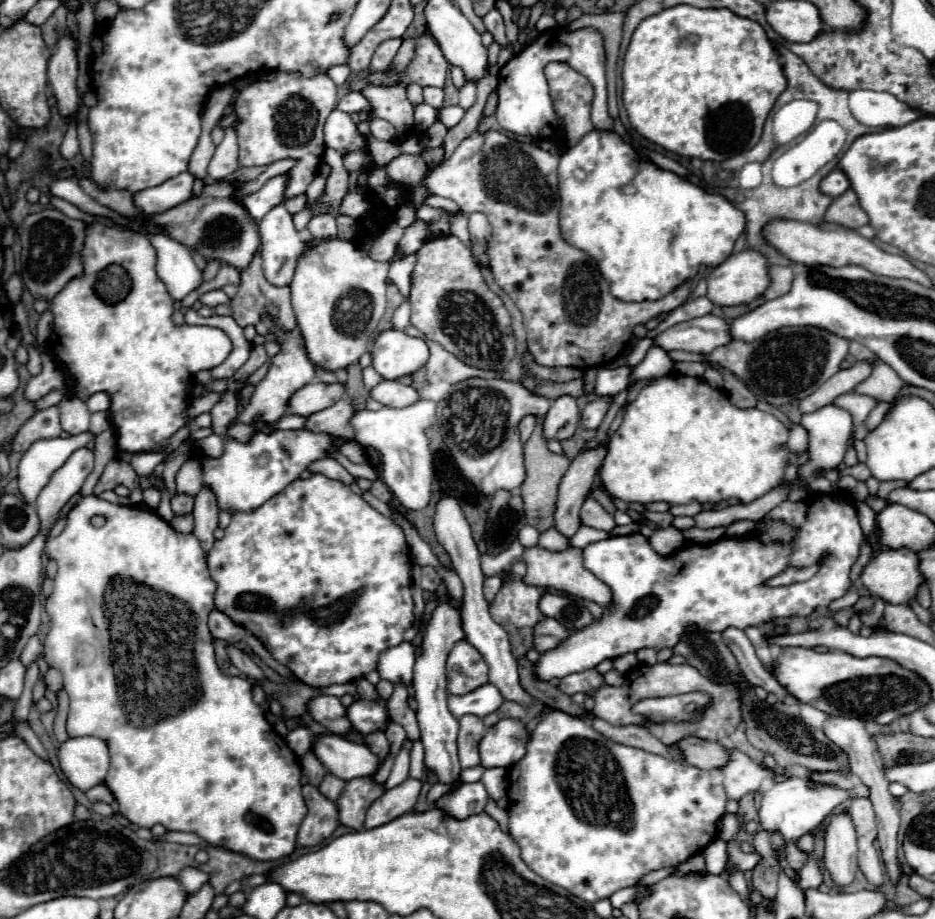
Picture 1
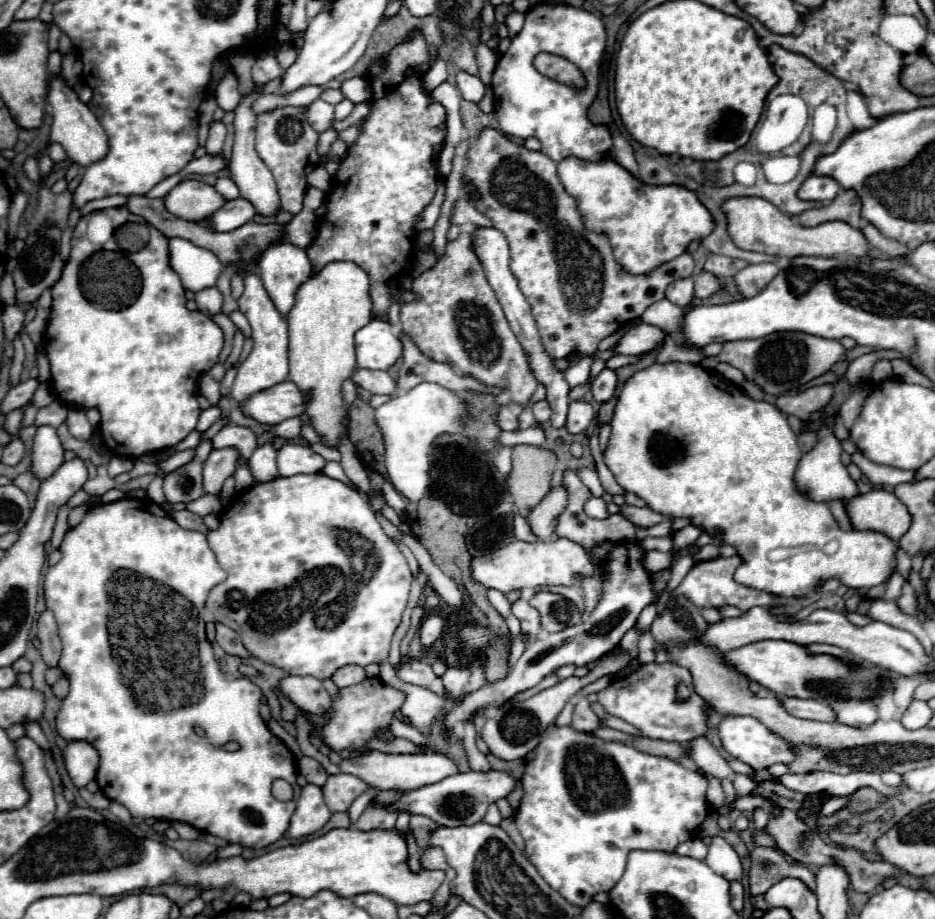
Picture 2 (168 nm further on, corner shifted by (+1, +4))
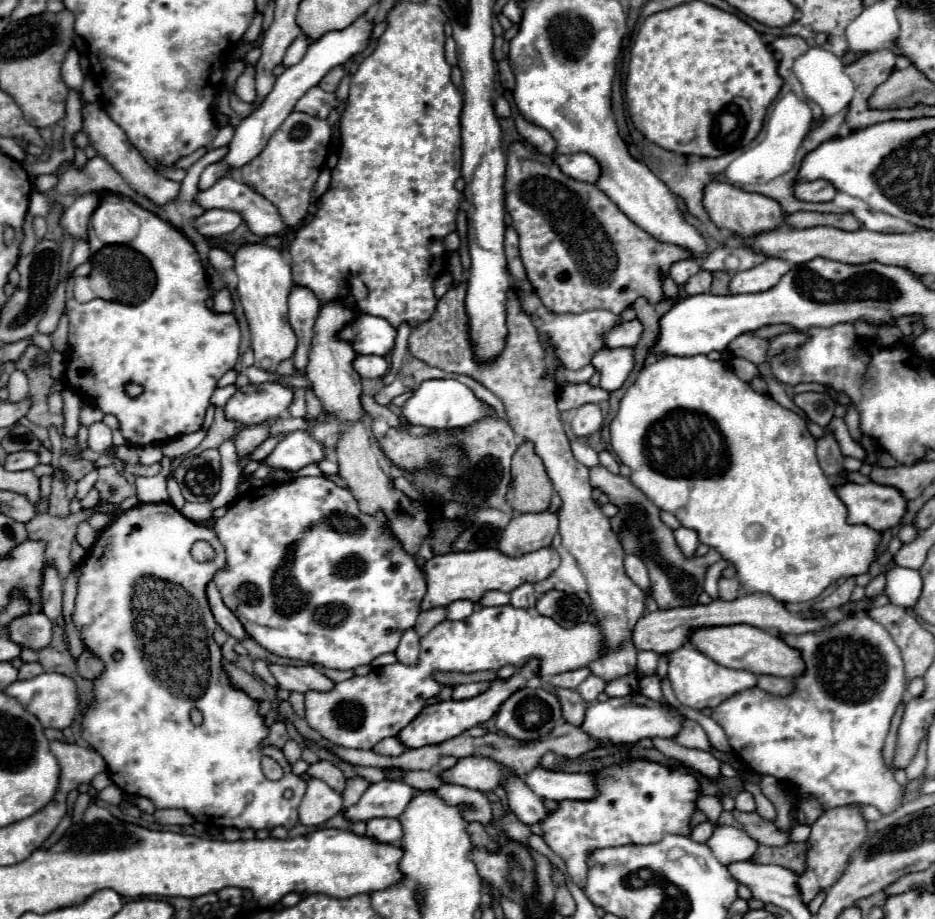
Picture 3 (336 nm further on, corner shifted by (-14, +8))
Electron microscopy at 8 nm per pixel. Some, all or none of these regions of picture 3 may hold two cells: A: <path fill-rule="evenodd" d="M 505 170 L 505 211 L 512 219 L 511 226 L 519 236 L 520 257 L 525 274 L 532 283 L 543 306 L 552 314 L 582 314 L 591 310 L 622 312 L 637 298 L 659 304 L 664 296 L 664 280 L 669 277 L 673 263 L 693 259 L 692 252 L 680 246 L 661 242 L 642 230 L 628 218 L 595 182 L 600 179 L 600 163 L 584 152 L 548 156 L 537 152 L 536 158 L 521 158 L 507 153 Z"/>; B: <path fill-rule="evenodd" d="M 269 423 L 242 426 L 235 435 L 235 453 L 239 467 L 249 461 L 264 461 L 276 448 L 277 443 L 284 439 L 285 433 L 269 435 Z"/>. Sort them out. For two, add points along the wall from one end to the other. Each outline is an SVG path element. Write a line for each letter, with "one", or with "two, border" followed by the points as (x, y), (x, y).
A: two, border (553, 156), (555, 163), (571, 177), (594, 183)
B: two, border (269, 435), (254, 449), (239, 461)

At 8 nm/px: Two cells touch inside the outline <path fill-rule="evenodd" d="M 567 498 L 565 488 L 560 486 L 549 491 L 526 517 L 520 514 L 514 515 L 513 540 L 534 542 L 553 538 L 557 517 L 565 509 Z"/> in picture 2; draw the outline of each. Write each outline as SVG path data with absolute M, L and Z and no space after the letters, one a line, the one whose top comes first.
M563 486L555 488L526 515L526 525L529 525L530 533L533 533L538 541L553 538L557 517L565 509L567 498Z
M516 514L512 518L512 533L513 540L524 542L538 541L537 537L534 537L534 534L530 533L529 525L526 525L526 517L520 514Z

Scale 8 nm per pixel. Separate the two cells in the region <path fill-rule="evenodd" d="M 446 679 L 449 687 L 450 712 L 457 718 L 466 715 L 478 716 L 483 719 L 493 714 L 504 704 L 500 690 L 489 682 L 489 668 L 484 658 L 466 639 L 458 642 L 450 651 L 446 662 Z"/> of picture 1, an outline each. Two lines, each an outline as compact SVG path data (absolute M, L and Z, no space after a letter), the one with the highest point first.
M466 639L450 651L446 662L449 694L465 696L489 681L489 668L484 658Z
M489 681L465 696L449 694L450 712L456 716L456 719L466 715L483 719L500 709L504 702L500 690Z

